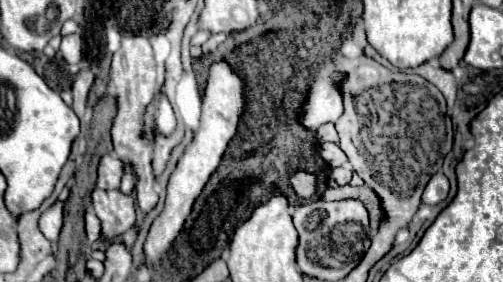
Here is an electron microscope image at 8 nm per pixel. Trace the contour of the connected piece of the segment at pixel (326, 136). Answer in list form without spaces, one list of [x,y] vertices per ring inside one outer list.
[[[326,123],[324,127],[320,127],[316,131],[316,137],[318,137],[320,143],[326,143],[326,141],[338,143],[338,135],[336,135],[336,129],[334,129],[334,123]]]

